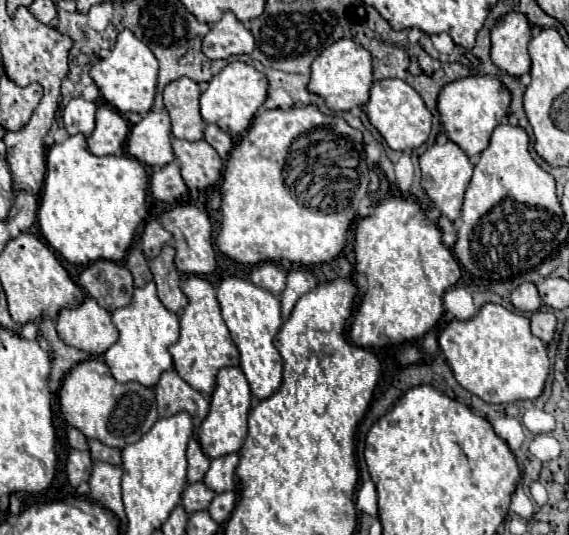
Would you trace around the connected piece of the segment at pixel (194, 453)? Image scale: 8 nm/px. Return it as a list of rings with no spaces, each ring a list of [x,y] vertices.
[[[194,437],[188,441],[186,459],[188,459],[188,485],[202,481],[210,467],[210,459],[200,451],[200,445],[196,443]]]

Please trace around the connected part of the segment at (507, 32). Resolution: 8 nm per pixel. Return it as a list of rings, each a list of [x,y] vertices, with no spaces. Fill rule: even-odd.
[[[508,13],[496,21],[490,31],[490,59],[492,63],[514,77],[522,77],[528,73],[528,43],[532,39],[528,19],[524,15]]]

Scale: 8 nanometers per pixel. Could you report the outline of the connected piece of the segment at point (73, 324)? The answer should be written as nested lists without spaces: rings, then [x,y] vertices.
[[[92,297],[76,309],[62,309],[56,319],[56,331],[66,345],[90,355],[102,355],[118,339],[110,313]]]

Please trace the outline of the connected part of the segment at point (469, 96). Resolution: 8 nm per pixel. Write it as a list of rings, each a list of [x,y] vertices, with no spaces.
[[[464,77],[452,81],[440,89],[436,101],[436,109],[442,121],[442,131],[468,157],[476,157],[488,147],[494,127],[506,121],[508,117],[508,105],[510,105],[510,93],[496,77]]]

